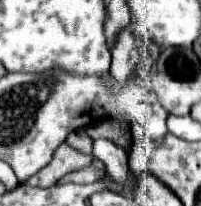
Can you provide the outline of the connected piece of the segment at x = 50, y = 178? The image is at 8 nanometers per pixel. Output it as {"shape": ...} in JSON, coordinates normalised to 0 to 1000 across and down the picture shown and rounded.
{"shape":[[[303,694],[274,723],[274,752],[254,772],[254,791],[234,811],[214,811],[204,830],[184,830],[154,869],[134,869],[124,888],[154,908],[264,908],[303,859],[323,859],[333,840],[393,830],[413,811],[433,811],[463,772],[443,752],[413,752],[403,733],[363,723],[333,694]]]}

